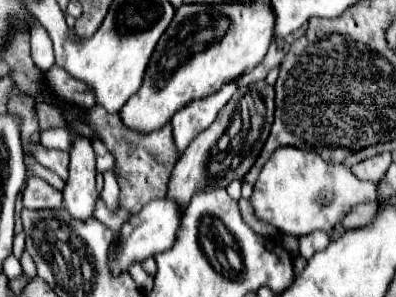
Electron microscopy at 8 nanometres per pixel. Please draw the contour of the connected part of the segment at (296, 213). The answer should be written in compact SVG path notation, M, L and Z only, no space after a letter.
M282 146L270 156L270 160L262 168L262 172L254 184L254 192L250 198L250 204L254 208L254 216L258 220L268 222L268 224L276 226L280 232L292 234L292 236L304 236L304 234L310 234L312 230L332 232L334 226L338 226L344 220L342 214L348 214L354 206L358 206L362 202L380 204L378 182L366 182L366 180L354 178L352 170L346 168L344 164L330 164L330 162L322 160L320 154L304 152L304 150L298 150L292 146L290 148Z

